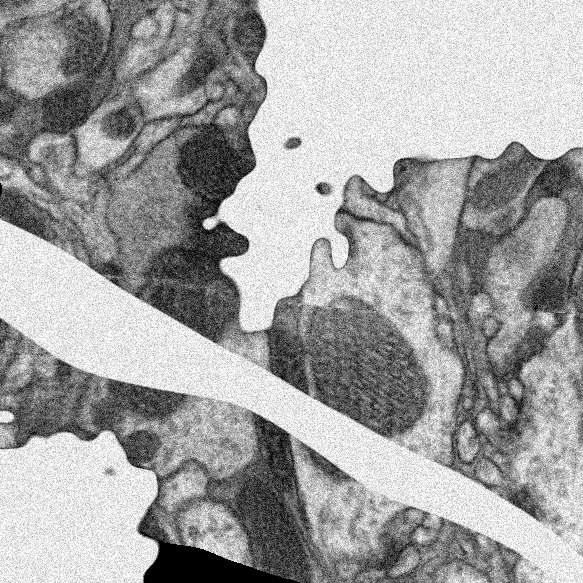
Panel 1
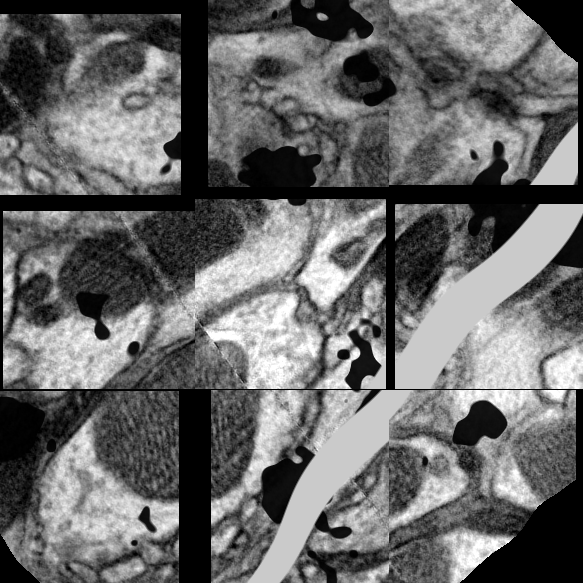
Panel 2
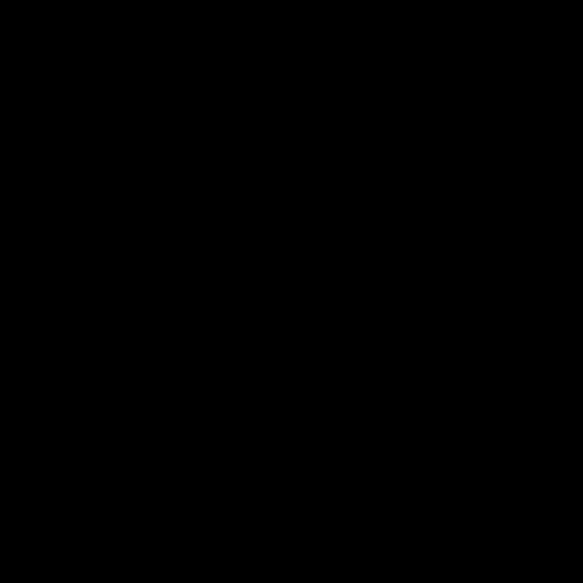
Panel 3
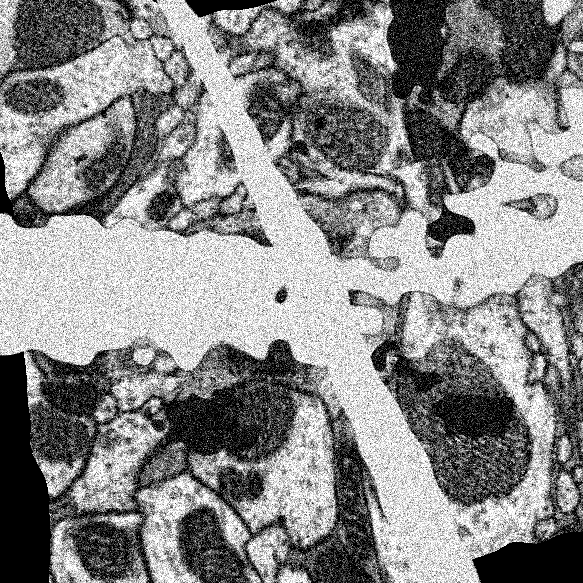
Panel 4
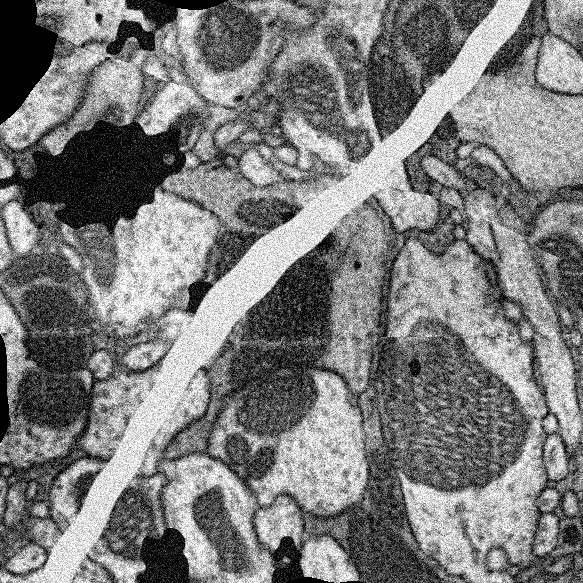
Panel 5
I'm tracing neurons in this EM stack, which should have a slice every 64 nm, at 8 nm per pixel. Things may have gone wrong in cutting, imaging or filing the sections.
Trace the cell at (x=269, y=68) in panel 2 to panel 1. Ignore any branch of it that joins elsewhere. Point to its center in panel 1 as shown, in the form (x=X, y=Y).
(x=101, y=140)

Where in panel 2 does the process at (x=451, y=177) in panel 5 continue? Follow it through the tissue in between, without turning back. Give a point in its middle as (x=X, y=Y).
(x=373, y=292)

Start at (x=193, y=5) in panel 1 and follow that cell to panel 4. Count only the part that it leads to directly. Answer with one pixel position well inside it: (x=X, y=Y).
(x=251, y=63)

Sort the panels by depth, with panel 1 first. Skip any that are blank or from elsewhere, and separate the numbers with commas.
1, 4, 2, 5

